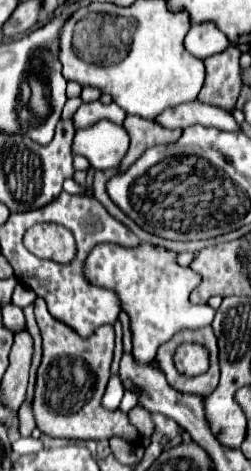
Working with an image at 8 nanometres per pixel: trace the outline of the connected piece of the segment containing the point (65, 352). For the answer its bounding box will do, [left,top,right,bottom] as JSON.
[33,298,141,442]

